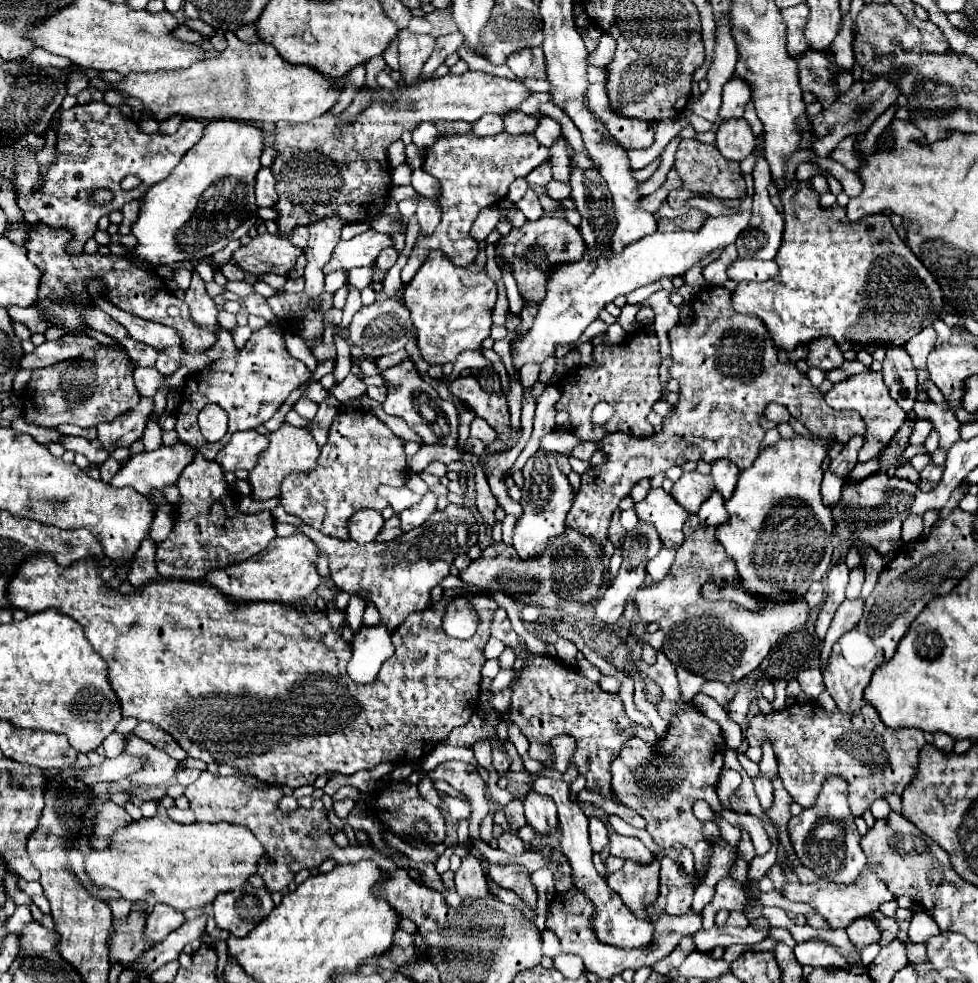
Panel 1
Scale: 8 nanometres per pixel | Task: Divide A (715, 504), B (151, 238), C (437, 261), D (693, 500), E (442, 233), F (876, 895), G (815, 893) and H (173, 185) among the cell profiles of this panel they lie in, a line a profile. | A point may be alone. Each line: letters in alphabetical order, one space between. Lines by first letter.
A
B H
C
D
E
F G

